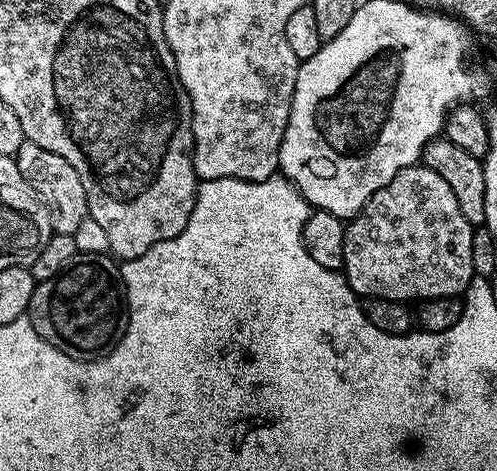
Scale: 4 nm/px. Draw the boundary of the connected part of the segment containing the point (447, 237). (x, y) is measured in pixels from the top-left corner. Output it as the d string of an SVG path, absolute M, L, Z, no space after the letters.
M423 163L412 165L403 171L399 171L399 175L395 175L395 179L391 179L391 183L387 183L387 187L375 191L375 195L371 195L371 199L361 208L361 212L346 224L345 246L343 247L343 259L345 260L343 276L354 293L365 299L382 297L383 299L395 299L406 303L420 303L422 301L434 301L440 297L461 297L475 281L471 257L474 228L475 226L467 219L467 215L463 215L463 211L459 207L459 199L455 199L455 191L451 191L448 183Z

